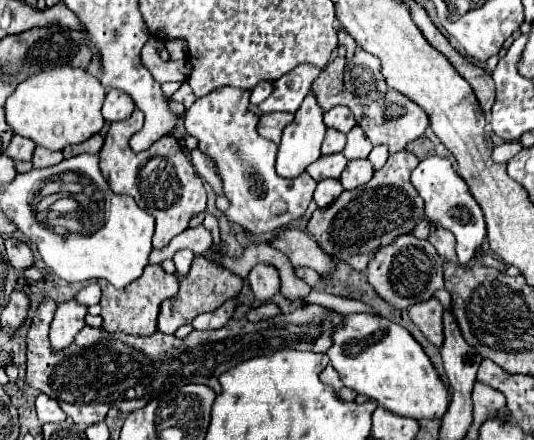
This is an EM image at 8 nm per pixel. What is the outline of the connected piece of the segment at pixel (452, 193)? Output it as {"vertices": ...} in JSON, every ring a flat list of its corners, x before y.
{"vertices":[[431,155,423,159,415,171,411,173,411,183,417,189,419,197,425,201,425,217,429,223,439,223,443,229,451,231,455,235,455,251,457,259,461,265,467,265,475,253,477,247,481,247,487,229,485,229,485,219,481,213,481,207,469,193,467,183,455,173,453,165,449,159]]}

